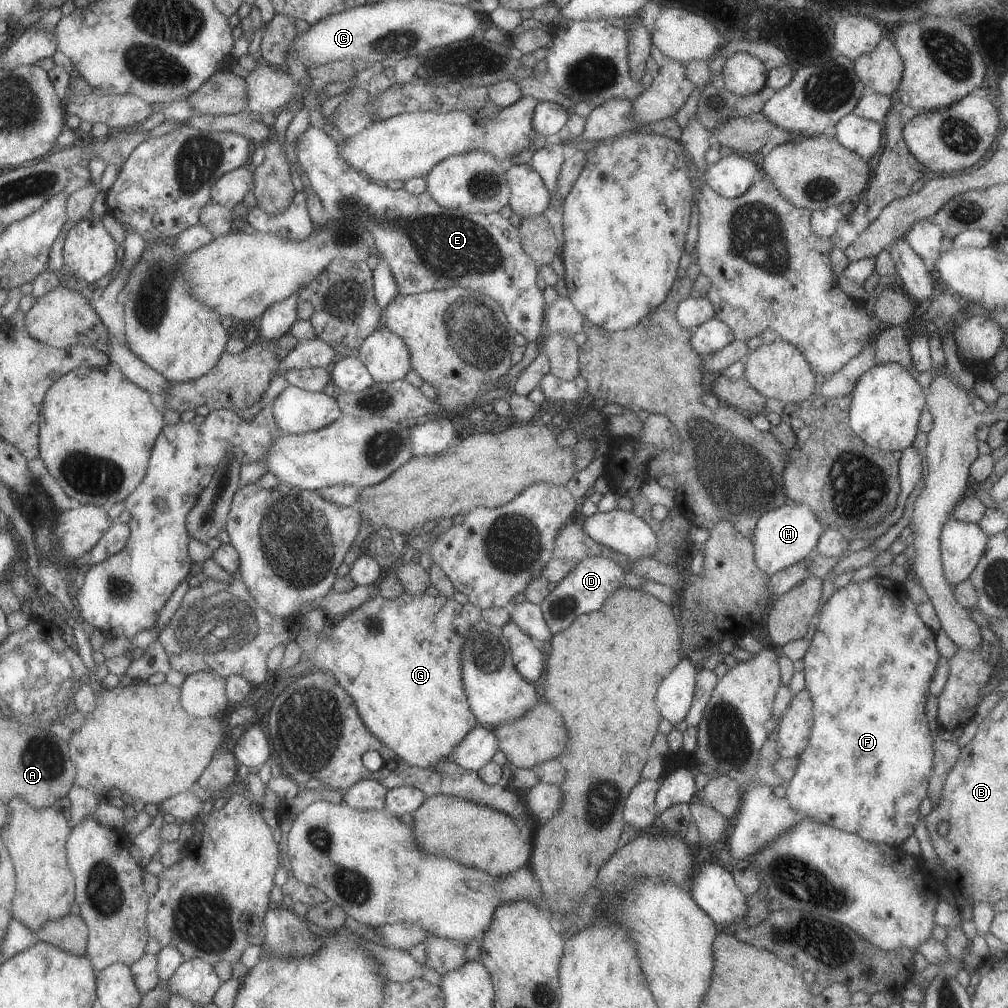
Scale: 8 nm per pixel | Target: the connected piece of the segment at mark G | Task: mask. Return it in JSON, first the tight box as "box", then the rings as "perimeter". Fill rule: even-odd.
{"box":[294,593,482,768],"perimeter":[[[402,593],[388,600],[380,595],[365,600],[358,608],[345,613],[333,628],[322,632],[298,628],[294,642],[305,654],[305,664],[313,671],[331,673],[337,684],[353,698],[353,704],[365,729],[383,742],[398,758],[410,766],[429,768],[449,758],[453,746],[478,726],[472,714],[461,682],[459,654],[465,634],[475,622],[482,620],[473,604],[458,604],[442,595],[427,596]]]}

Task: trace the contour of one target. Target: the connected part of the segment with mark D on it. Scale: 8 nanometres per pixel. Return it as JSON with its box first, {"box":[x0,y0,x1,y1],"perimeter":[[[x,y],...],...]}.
{"box":[539,554,625,634],"perimeter":[[[587,554],[585,558],[577,560],[573,569],[559,583],[551,586],[550,592],[539,605],[550,634],[564,630],[579,614],[600,610],[605,600],[624,585],[625,574],[618,563],[602,555]]]}

